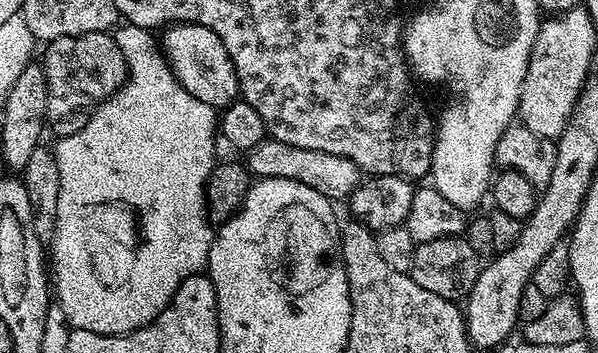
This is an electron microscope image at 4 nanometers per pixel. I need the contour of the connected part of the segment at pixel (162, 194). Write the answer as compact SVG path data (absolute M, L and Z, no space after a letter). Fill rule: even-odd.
M131 24L121 25L115 31L116 43L128 65L127 82L93 112L82 129L60 138L54 146L60 180L55 230L48 246L50 270L55 301L56 298L60 301L60 310L69 327L78 330L128 334L141 326L149 326L168 307L181 284L207 267L214 237L214 226L208 223L208 210L212 213L213 223L225 222L239 212L248 195L250 171L247 165L228 162L212 170L216 162L216 140L218 142L217 111L182 86L158 49L157 39L148 34L151 33L145 27ZM119 205L138 215L139 229L133 271L123 289L116 282L108 282L100 276L92 258L90 224L66 222L68 218L78 218L84 208L116 208Z

